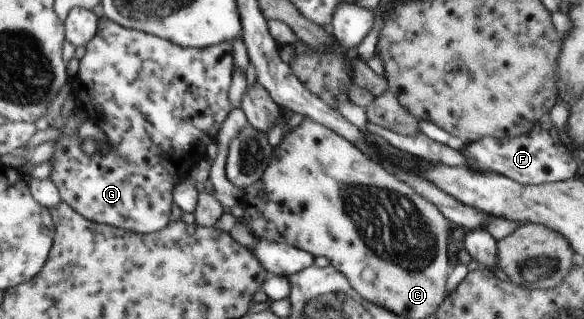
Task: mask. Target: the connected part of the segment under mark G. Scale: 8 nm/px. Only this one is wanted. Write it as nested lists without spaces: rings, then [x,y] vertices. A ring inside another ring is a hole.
[[[108,16],[100,19],[100,26],[81,60],[79,77],[87,90],[86,106],[92,120],[109,137],[109,143],[100,144],[98,152],[87,155],[81,137],[61,139],[52,159],[51,178],[61,190],[63,201],[89,219],[141,234],[157,233],[173,222],[179,161],[185,163],[181,153],[187,155],[189,173],[195,163],[205,160],[209,145],[217,141],[234,109],[230,93],[235,77],[236,49],[229,41],[203,49],[183,47],[155,34],[127,28]]]

